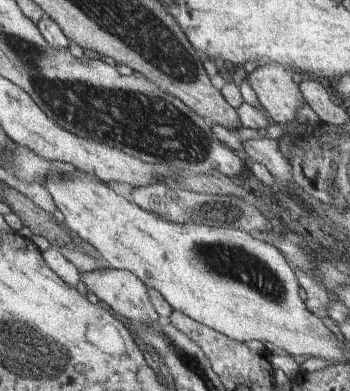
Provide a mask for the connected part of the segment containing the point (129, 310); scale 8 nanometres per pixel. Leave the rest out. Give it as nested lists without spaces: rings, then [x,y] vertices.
[[[96,269],[90,273],[81,273],[80,280],[86,285],[88,292],[94,293],[100,301],[110,307],[111,312],[118,313],[119,317],[124,317],[133,324],[158,323],[158,320],[162,319],[150,303],[148,287],[129,270]]]

